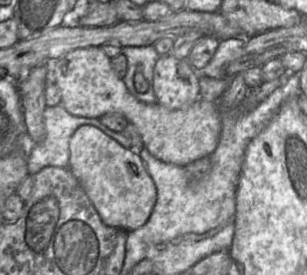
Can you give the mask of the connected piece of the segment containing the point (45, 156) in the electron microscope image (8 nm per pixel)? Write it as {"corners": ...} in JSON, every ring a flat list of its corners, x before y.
{"corners":[[59,104,52,107,46,107,43,113,43,121,46,129,46,136,41,143,35,144,28,155,28,174,36,175,45,167,55,166,60,168,68,168,70,158,70,139,75,131,82,125,92,125,106,135,117,141,126,149,132,148,131,142,122,134,112,131,98,118,84,118,70,114,63,105]]}

